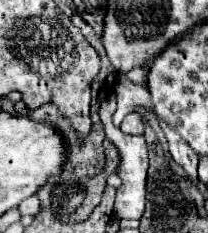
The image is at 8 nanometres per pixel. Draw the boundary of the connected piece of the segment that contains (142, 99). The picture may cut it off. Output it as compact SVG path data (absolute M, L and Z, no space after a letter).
M119 77L119 83L117 83L115 91L117 91L117 111L113 113L113 123L115 125L119 125L123 121L123 117L133 111L135 105L143 105L143 107L151 109L149 91L141 85L135 85L129 79Z

